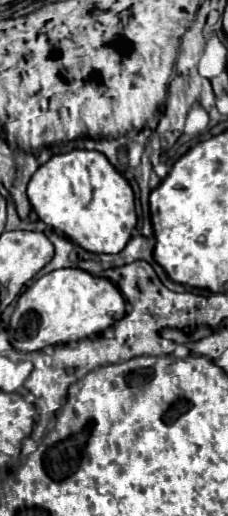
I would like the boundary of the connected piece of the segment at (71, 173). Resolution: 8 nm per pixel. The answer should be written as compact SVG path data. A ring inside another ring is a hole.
M74 149L54 155L32 175L28 199L48 227L62 231L70 241L96 255L120 253L138 221L132 187L98 151Z

